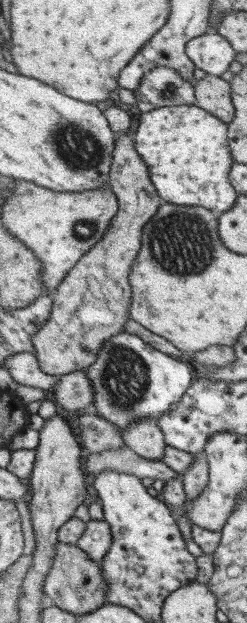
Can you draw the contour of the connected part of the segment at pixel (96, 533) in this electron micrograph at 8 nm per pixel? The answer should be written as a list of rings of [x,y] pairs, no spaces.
[[[89,520],[83,533],[74,543],[91,561],[99,561],[111,545],[111,531],[105,521]]]

